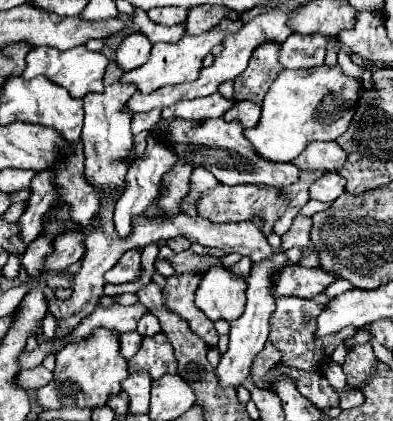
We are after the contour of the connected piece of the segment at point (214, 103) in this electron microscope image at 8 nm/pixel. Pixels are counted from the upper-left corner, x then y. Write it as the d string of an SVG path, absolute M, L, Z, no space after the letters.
M214 92L212 96L206 98L196 98L196 100L180 100L178 104L172 104L170 108L162 110L162 118L186 118L186 120L206 120L206 118L220 118L228 108L232 108L236 100L228 100L222 94Z

